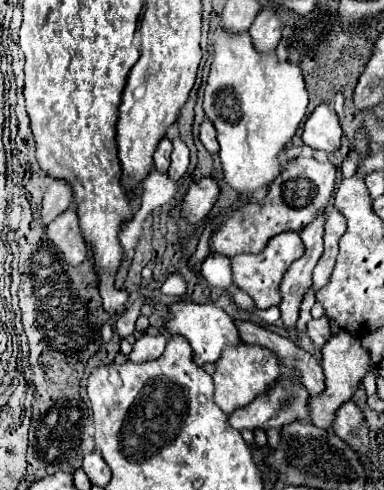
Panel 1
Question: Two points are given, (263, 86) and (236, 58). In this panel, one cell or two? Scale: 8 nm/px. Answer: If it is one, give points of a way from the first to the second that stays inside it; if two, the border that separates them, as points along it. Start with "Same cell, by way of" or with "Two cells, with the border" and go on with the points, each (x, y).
Same cell, by way of (250, 69)

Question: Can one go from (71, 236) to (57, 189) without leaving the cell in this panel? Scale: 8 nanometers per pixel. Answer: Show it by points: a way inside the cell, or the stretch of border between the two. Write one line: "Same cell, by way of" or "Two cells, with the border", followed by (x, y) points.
Two cells, with the border (46, 226), (56, 216), (59, 216), (75, 204)

